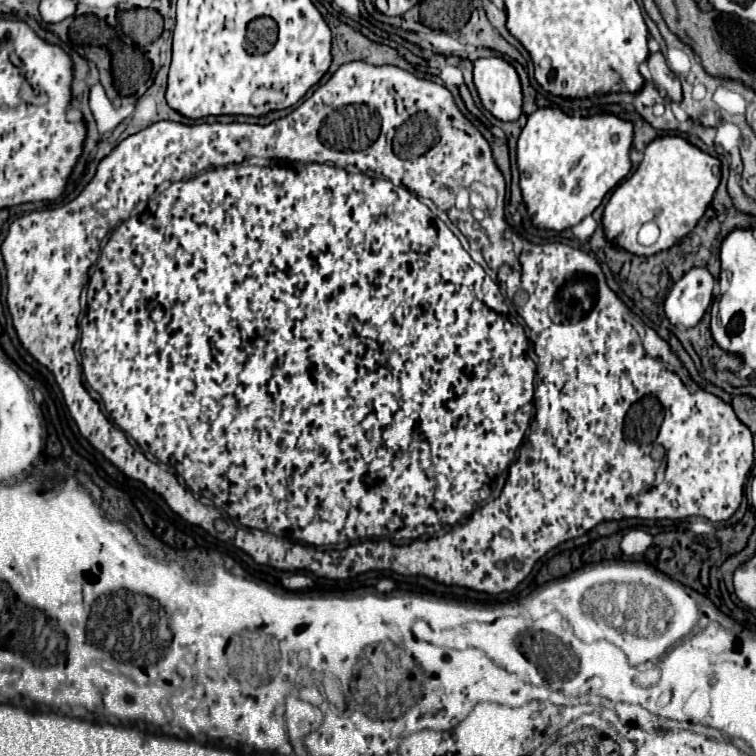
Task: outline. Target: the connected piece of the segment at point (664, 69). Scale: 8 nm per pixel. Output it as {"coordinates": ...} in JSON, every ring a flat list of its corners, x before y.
{"coordinates":[[650,53,648,57,648,69,650,69,650,79,656,85,656,89,670,101,682,101,682,87,678,77,668,69,666,59,662,53]]}

